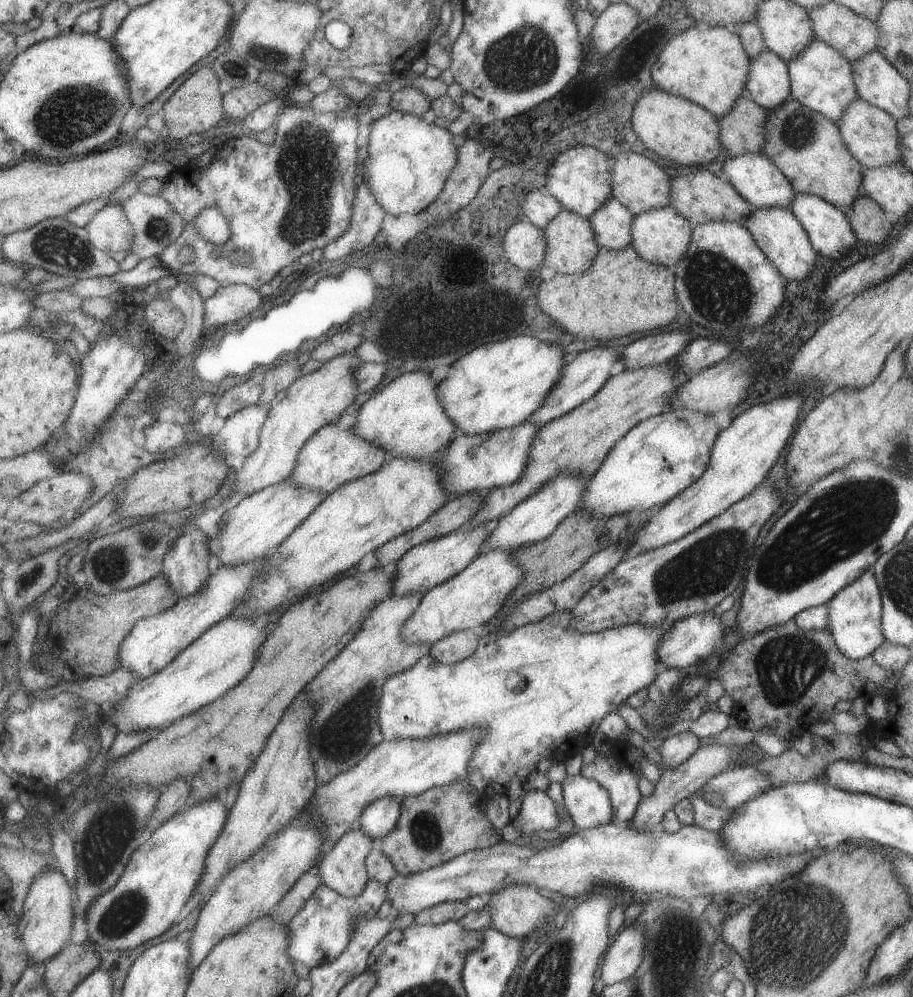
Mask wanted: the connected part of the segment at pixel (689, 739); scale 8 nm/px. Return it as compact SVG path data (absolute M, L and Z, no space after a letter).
M672 732L669 737L659 744L659 748L656 748L662 757L663 765L657 766L657 768L665 767L666 769L670 769L681 764L701 745L702 740L692 732Z

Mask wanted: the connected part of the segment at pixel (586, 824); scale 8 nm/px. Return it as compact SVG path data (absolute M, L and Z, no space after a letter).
M569 775L563 782L565 810L574 826L586 829L612 821L609 793L585 775Z

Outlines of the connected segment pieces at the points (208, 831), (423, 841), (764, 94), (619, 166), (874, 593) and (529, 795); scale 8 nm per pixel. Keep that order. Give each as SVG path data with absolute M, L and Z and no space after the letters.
M217 797L191 805L152 833L149 840L134 852L122 879L111 890L96 898L88 908L88 944L96 942L96 945L110 951L130 951L167 932L185 905L191 906L194 902L196 888L206 871L208 856L226 827L228 815L229 811Z
M456 780L448 785L433 787L422 795L406 796L402 799L402 818L398 827L383 840L379 840L378 846L397 867L400 875L411 876L423 871L440 867L457 856L469 852L471 849L492 847L501 842L501 836L495 832L498 828L484 809L487 797L482 795L469 781Z
M763 51L750 59L745 95L766 111L790 98L788 66L780 56Z
M623 152L613 156L615 159L611 167L613 198L626 205L633 215L669 206L670 179L660 166L641 154Z
M871 569L862 571L861 576L846 584L826 602L828 608L828 623L826 628L841 654L848 659L859 660L871 655L885 637L881 626L882 602L879 585Z
M536 789L523 792L523 803L513 826L527 842L532 843L537 830L556 830L561 822L559 808L547 792Z

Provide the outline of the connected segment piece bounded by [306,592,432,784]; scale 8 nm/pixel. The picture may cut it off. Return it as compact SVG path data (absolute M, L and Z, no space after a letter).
M415 592L393 595L377 605L347 648L307 686L307 696L317 700L317 718L311 722L311 741L320 784L330 783L336 776L357 767L371 748L386 740L379 726L379 704L385 682L431 655L431 644L409 644L403 638L403 628L422 600L423 594Z

